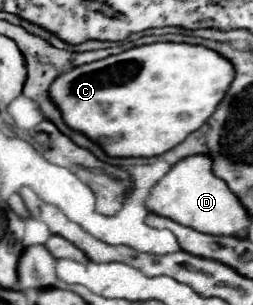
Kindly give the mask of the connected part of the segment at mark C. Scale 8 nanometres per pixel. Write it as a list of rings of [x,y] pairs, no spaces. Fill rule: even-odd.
[[[152,43],[152,45],[132,47],[132,49],[128,49],[128,51],[120,53],[120,55],[110,55],[110,57],[102,59],[102,61],[86,63],[86,65],[74,67],[72,71],[66,71],[64,75],[58,75],[54,79],[54,83],[52,83],[52,87],[48,89],[48,97],[60,109],[64,123],[72,131],[78,131],[78,133],[86,135],[88,139],[92,139],[94,143],[98,143],[108,157],[158,157],[158,155],[164,155],[166,151],[174,149],[176,145],[180,145],[190,133],[194,133],[198,127],[202,127],[206,123],[206,119],[212,115],[212,111],[220,103],[220,99],[226,95],[232,79],[234,79],[232,63],[228,63],[224,57],[220,57],[218,53],[214,53],[214,51],[206,49],[206,47],[186,45],[186,43]]]

